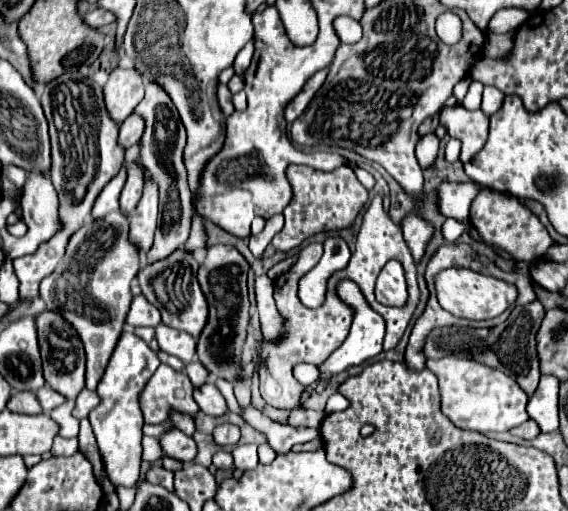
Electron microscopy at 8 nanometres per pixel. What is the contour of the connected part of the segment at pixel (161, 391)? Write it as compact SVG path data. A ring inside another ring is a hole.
M161 364L143 394L145 424L161 424L169 420L171 412L181 412L195 418L199 406L195 406L191 394L193 388L189 376L173 370L167 364Z

